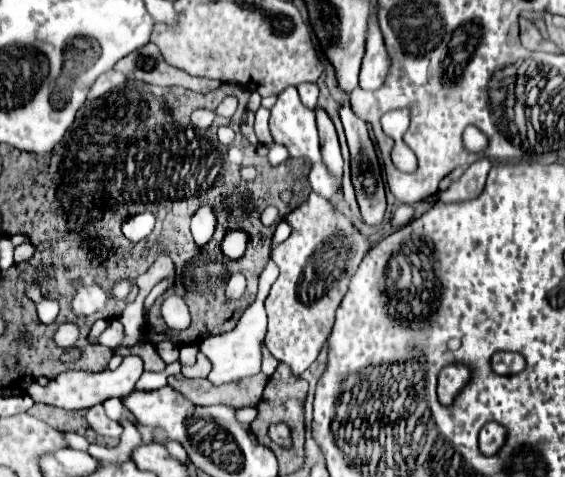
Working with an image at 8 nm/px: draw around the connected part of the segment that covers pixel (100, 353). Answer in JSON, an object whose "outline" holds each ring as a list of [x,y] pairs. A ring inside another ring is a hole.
{"outline":[[[82,318],[82,322],[78,322],[80,326],[80,342],[78,346],[84,348],[84,370],[94,370],[94,372],[102,372],[108,366],[110,360],[110,350],[106,346],[92,346],[88,342],[88,320]]]}

